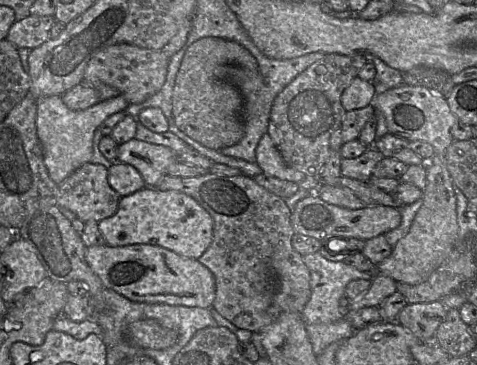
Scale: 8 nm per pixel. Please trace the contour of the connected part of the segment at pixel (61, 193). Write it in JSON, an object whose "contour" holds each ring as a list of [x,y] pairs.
{"contour":[[[82,165],[58,184],[58,206],[70,210],[84,223],[113,216],[121,197],[109,185],[107,175],[103,165]]]}

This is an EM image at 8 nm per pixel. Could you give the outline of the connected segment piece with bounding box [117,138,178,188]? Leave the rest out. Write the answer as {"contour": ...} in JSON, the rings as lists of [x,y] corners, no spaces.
{"contour":[[[133,138],[118,145],[117,160],[133,166],[141,174],[145,187],[156,188],[178,157],[171,148]]]}

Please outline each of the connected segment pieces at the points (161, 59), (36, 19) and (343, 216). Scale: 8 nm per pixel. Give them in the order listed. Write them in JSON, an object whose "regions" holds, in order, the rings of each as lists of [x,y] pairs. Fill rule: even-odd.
{"regions":[[[[126,43],[115,44],[102,49],[88,62],[84,82],[103,82],[117,89],[128,104],[140,104],[163,87],[169,61],[170,56],[160,50],[150,50]]],[[[29,15],[12,24],[6,39],[17,48],[32,50],[50,39],[49,33],[55,22],[54,16]]],[[[309,195],[298,201],[291,212],[293,231],[296,234],[313,237],[320,242],[325,238],[355,238],[366,241],[395,229],[400,222],[400,213],[394,207],[366,206],[352,210],[328,204],[316,195]]]]}

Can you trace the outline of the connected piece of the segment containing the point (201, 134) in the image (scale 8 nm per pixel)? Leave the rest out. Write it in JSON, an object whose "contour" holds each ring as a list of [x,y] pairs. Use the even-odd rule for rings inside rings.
{"contour":[[[218,37],[198,39],[187,48],[173,87],[172,114],[176,127],[192,140],[217,151],[237,144],[244,136],[242,94],[224,78],[225,69],[230,65],[257,69],[255,57],[241,44]]]}

